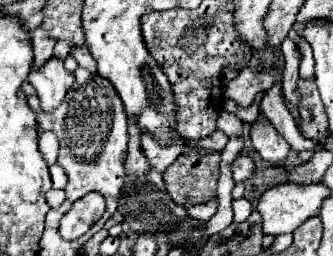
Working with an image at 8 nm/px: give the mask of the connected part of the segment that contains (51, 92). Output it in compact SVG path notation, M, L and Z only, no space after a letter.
M52 56L46 62L46 68L30 72L28 82L38 92L40 108L48 112L48 110L54 110L64 100L68 88L74 84L74 74L64 68L64 60Z

